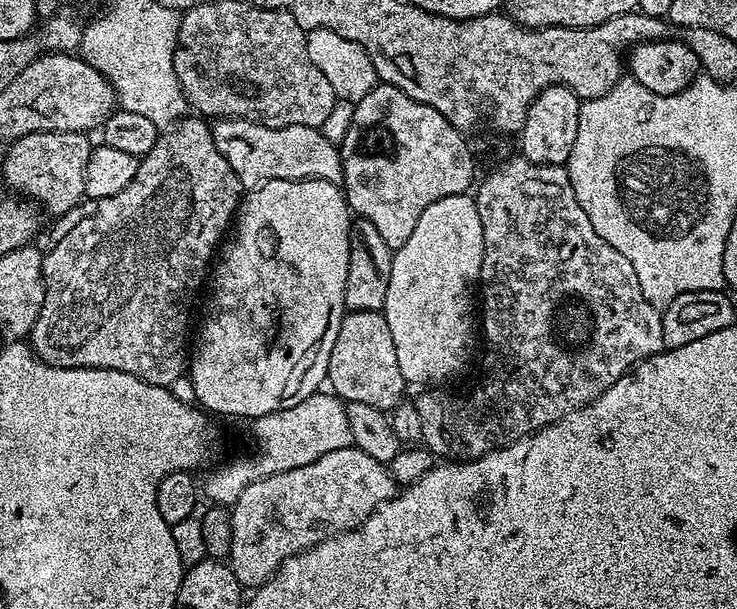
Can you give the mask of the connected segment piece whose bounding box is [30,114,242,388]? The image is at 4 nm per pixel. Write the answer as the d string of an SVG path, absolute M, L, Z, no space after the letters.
M191 115L185 120L178 121L173 128L165 127L161 131L152 149L140 160L138 170L134 178L130 178L130 186L126 186L126 190L118 190L118 194L110 194L110 198L85 199L75 204L69 212L65 212L55 221L56 225L52 228L52 245L49 246L48 252L46 248L43 253L44 301L42 310L30 333L30 347L39 360L44 360L55 368L122 370L126 374L134 374L134 378L144 380L147 384L157 384L159 388L168 388L177 378L185 375L186 361L190 356L188 319L192 316L192 299L195 298L200 283L203 280L205 283L210 272L210 265L217 255L218 245L225 239L242 199L238 174L230 170L230 162L222 158L218 146L214 144L209 121L199 115Z

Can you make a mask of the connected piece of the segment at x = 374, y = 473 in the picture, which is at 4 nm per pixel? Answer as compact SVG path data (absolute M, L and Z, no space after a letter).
M354 446L330 450L330 454L322 454L322 458L310 462L310 466L298 466L294 470L252 478L249 484L247 481L241 487L238 498L230 505L233 544L226 562L234 570L234 578L238 578L241 589L261 588L289 558L331 536L349 532L364 524L379 504L391 500L397 492L398 485L389 472L389 465L370 458L370 454Z

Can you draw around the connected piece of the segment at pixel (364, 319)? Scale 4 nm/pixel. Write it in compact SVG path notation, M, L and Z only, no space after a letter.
M345 311L342 322L338 326L338 338L334 338L334 350L330 350L327 383L331 391L341 400L366 402L366 406L374 406L381 410L391 410L405 399L406 381L402 378L402 370L398 370L398 354L394 351L394 338L390 334L390 326L386 326L383 311Z

